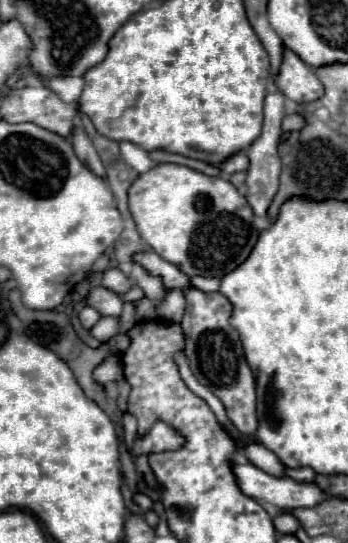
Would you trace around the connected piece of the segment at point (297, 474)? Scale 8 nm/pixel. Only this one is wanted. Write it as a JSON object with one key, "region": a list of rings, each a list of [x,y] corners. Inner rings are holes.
{"region":[[[287,468],[289,478],[293,478],[295,482],[303,482],[303,484],[311,484],[315,482],[315,472],[311,468]]]}

